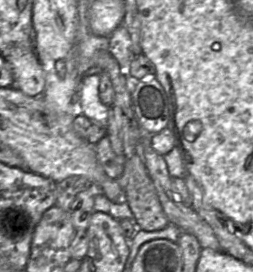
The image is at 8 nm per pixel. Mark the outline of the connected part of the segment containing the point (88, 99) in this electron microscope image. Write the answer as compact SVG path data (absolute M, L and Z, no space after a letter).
M100 75L84 76L79 89L79 112L101 127L107 128L109 106L99 97Z

